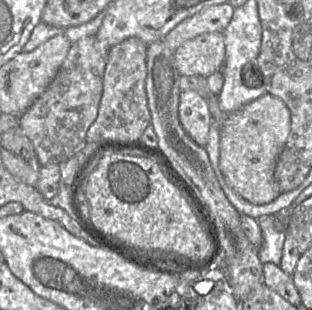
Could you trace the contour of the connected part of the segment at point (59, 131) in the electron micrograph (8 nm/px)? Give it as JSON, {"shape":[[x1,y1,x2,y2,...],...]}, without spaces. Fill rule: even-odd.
{"shape":[[95,35,73,42,47,89,18,118,18,127,32,142,41,166,64,162,86,145,86,133,97,117,103,93,108,51]]}

